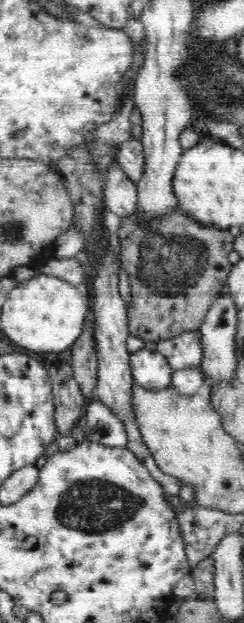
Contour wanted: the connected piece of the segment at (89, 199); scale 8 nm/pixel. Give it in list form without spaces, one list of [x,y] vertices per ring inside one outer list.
[[[77,143],[77,147],[71,147],[65,157],[59,158],[51,167],[57,175],[61,176],[65,189],[69,192],[69,198],[73,200],[73,223],[77,227],[77,235],[81,235],[81,243],[84,247],[77,253],[77,258],[85,268],[85,281],[81,283],[85,288],[85,301],[87,313],[91,316],[90,329],[94,331],[94,347],[98,356],[97,385],[93,388],[93,395],[97,401],[111,408],[121,423],[125,426],[128,435],[126,448],[132,451],[137,459],[140,459],[151,473],[153,479],[161,484],[161,488],[169,495],[178,495],[179,488],[183,485],[181,480],[161,471],[142,440],[137,420],[134,416],[134,408],[131,407],[131,391],[134,380],[130,367],[131,353],[127,348],[129,334],[128,307],[119,294],[117,284],[121,283],[121,262],[117,262],[117,251],[109,246],[109,227],[105,227],[105,168],[98,167],[97,161],[105,155],[97,155],[97,151],[89,151],[87,143]]]

